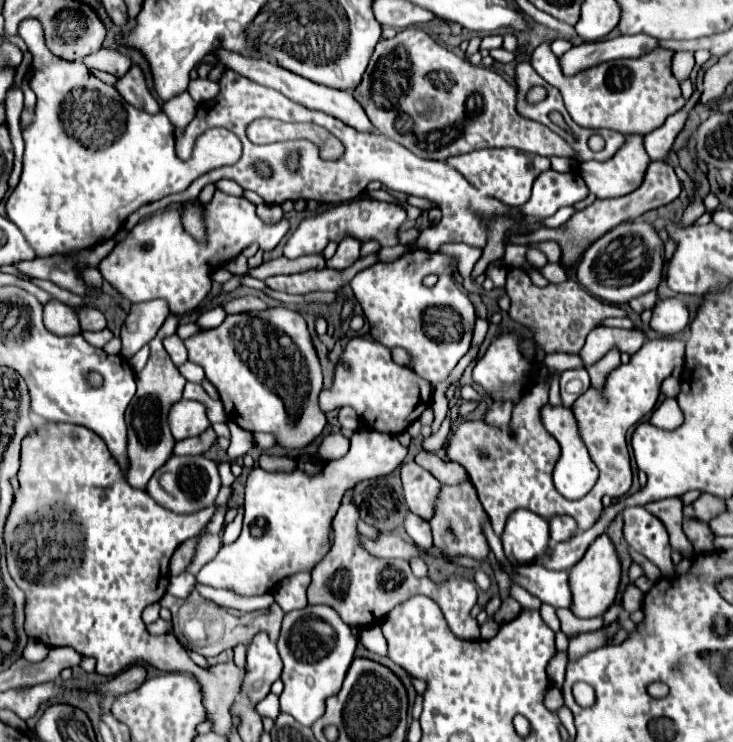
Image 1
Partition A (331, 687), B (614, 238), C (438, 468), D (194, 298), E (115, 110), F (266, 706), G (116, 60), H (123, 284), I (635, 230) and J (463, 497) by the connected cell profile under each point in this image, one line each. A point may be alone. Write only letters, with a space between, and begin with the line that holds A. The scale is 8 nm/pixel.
A
B I
C
D H
E
F
G
J

